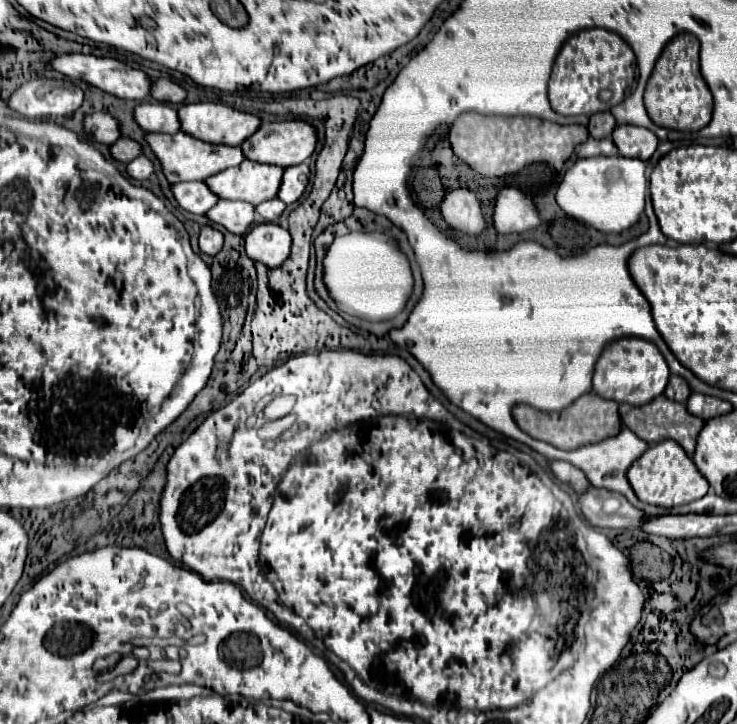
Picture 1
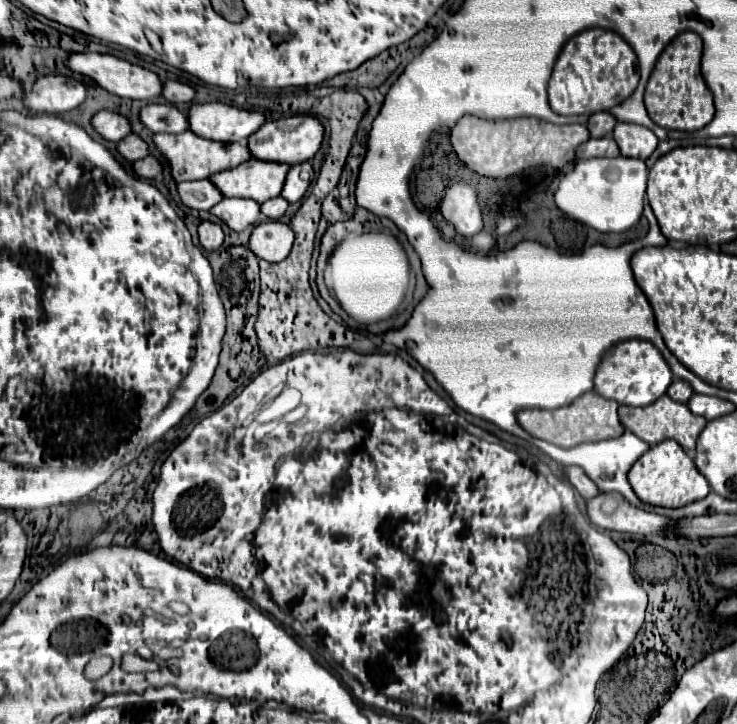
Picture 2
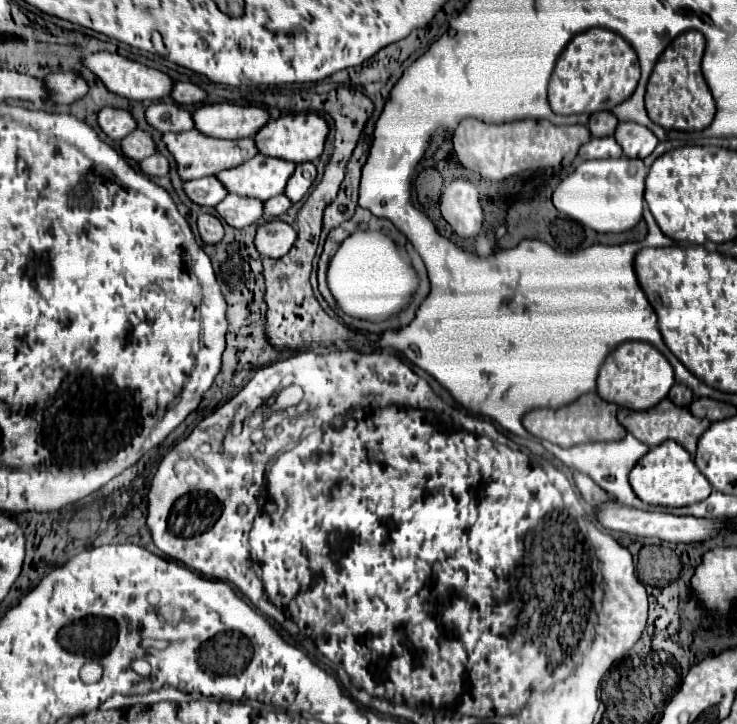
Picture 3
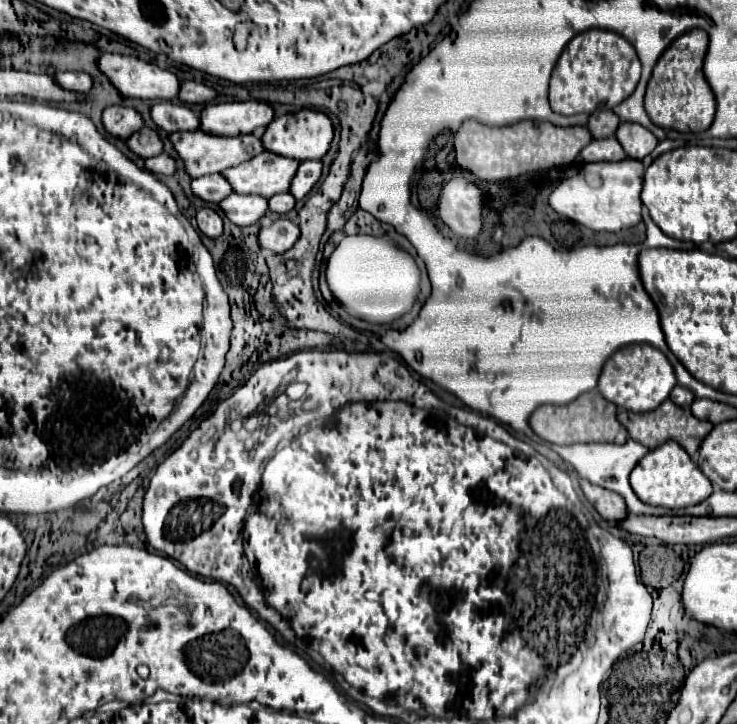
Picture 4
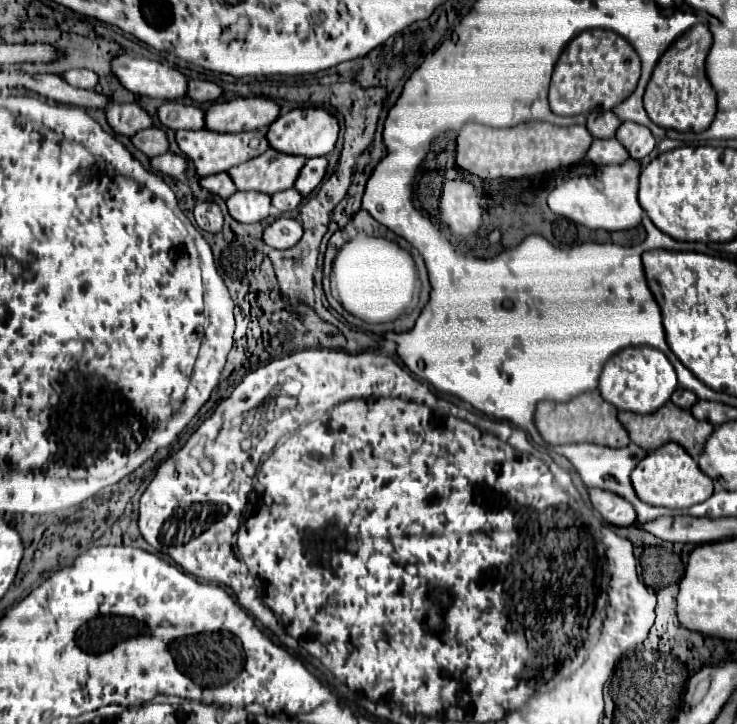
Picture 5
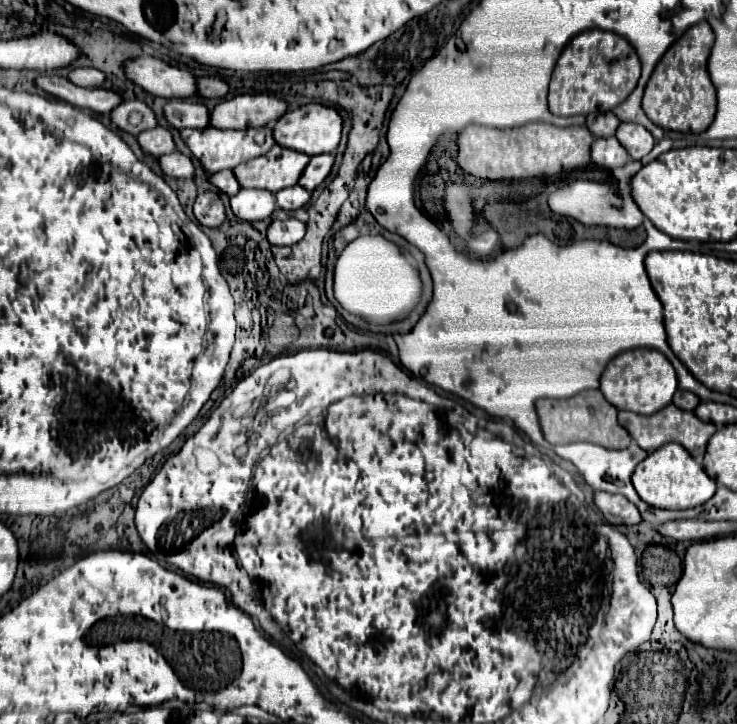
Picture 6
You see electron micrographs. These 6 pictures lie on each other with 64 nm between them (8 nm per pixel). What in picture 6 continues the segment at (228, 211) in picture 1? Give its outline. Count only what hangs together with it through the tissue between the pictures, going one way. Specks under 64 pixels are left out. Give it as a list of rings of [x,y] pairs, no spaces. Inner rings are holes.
[[[242,188],[238,194],[230,198],[230,208],[236,214],[236,218],[246,222],[258,222],[274,212],[276,202],[274,202],[274,194],[270,194],[268,190]]]

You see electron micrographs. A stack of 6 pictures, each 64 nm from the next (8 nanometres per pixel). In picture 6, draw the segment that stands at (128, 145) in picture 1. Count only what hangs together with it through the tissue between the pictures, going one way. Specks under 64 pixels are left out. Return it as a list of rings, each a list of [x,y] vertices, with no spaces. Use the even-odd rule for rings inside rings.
[[[156,126],[152,130],[140,132],[136,136],[136,140],[138,140],[138,144],[142,146],[144,152],[148,152],[148,154],[152,154],[156,158],[162,156],[162,154],[170,154],[170,152],[176,150],[172,134],[166,128],[162,128],[162,126]]]

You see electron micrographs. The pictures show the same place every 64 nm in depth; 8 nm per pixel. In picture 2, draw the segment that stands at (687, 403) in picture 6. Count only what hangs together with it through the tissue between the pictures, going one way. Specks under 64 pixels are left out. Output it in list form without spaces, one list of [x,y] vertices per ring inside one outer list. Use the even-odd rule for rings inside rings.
[[[674,380],[670,386],[668,386],[668,392],[666,392],[670,398],[674,398],[674,402],[682,402],[682,404],[686,404],[688,400],[690,400],[690,396],[692,396],[692,388],[686,384],[686,382],[682,382],[682,380]]]

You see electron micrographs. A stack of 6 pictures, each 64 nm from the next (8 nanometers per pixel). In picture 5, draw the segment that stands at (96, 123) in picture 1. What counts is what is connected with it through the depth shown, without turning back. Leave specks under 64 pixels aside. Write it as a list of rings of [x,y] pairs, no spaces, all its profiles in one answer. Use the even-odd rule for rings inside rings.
[[[110,104],[106,108],[106,122],[116,134],[134,136],[138,130],[150,128],[152,120],[138,104]]]

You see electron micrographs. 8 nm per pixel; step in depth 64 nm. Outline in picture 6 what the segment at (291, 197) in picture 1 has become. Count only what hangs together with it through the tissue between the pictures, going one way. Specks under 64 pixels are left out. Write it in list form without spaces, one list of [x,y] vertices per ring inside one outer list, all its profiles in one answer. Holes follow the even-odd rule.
[[[320,154],[320,156],[312,156],[306,170],[302,172],[302,178],[298,180],[298,184],[306,190],[314,190],[316,186],[320,186],[326,176],[330,174],[330,168],[334,164],[334,158],[330,154]]]

